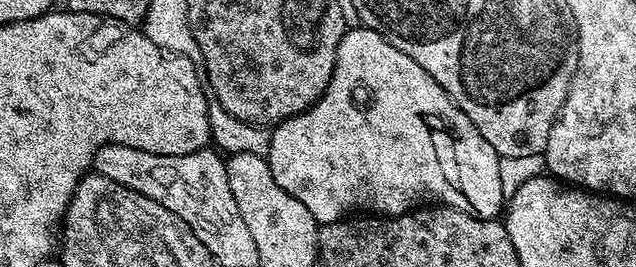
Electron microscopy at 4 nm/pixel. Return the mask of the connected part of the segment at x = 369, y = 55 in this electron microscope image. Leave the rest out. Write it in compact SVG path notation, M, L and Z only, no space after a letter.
M350 26L345 32L343 41L339 41L335 69L331 73L331 81L323 93L323 97L303 113L284 119L283 122L272 128L271 145L267 158L271 177L275 177L279 189L287 189L287 193L291 193L291 197L295 197L295 201L303 201L307 213L311 213L311 217L315 217L315 221L319 225L338 223L350 213L372 213L377 217L403 215L406 211L414 210L418 206L417 199L425 199L428 195L433 198L430 200L436 201L438 204L466 211L481 219L498 218L507 203L503 197L503 184L499 181L501 156L495 153L495 149L491 149L491 145L483 137L483 133L479 133L479 129L475 129L475 125L469 120L467 113L463 113L463 109L459 109L453 103L453 98L438 85L435 77L431 77L431 73L427 73L427 69L423 69L423 65L419 65L411 57L407 57L407 53L395 49L395 45L391 45L391 41L387 41L370 27L356 26Z

